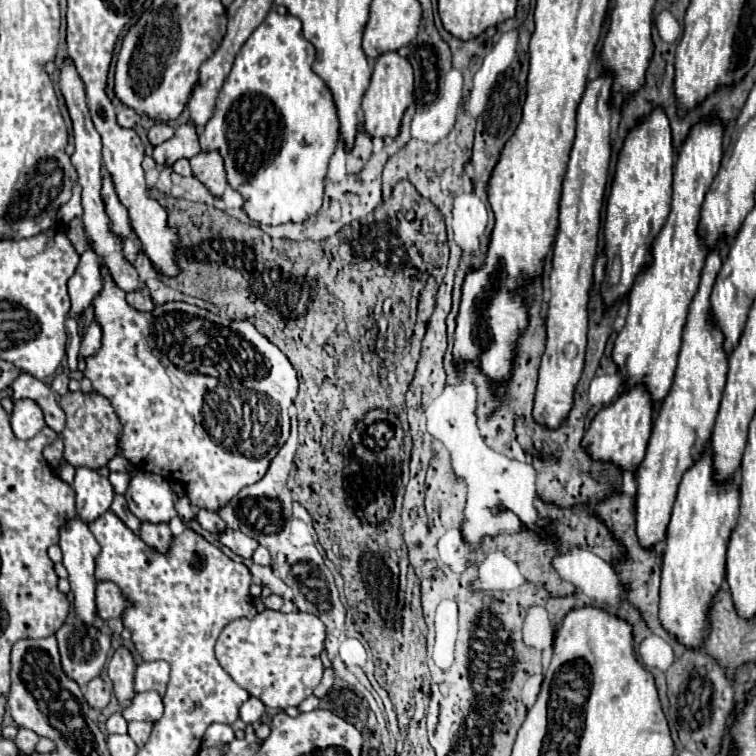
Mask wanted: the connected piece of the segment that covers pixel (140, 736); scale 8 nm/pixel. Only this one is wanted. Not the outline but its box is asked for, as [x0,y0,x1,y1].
[128,721,152,747]

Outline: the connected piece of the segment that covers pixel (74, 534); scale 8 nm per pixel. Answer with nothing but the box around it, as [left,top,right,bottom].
[60,517,100,625]

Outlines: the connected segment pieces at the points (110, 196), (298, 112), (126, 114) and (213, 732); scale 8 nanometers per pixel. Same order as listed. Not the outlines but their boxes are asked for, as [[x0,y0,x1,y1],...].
[[102,175,132,239],[200,9,338,225],[118,107,140,127],[202,723,234,747]]

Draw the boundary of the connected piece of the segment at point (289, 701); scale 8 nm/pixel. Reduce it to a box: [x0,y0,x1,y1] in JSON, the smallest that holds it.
[216,611,326,709]

